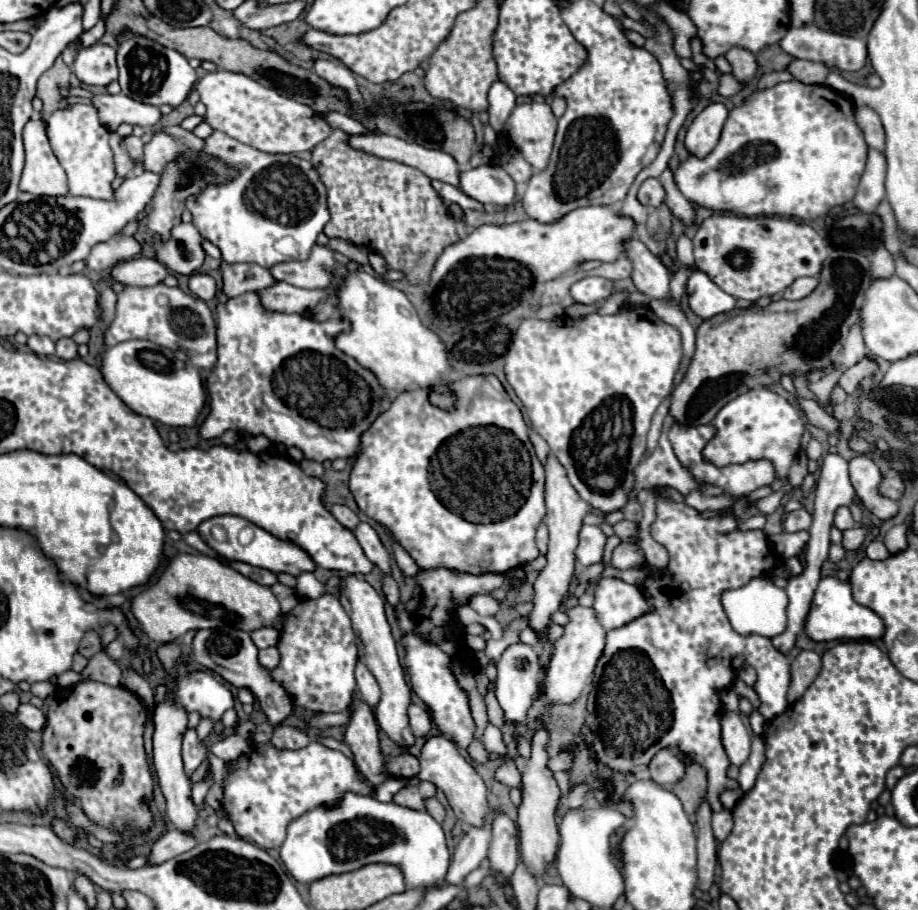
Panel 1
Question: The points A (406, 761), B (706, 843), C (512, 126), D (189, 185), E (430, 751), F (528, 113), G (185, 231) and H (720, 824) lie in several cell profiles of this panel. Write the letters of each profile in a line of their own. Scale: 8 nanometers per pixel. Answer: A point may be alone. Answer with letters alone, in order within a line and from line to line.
A
B
C F
D
E
G
H

